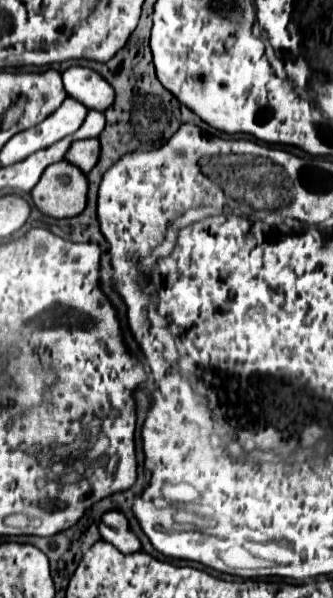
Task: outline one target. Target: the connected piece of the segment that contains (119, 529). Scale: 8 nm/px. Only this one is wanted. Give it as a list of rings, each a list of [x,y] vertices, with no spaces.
[[[110,510],[102,514],[98,522],[98,530],[104,542],[110,542],[114,548],[118,548],[124,554],[140,550],[140,540],[130,532],[126,516],[118,510]]]

